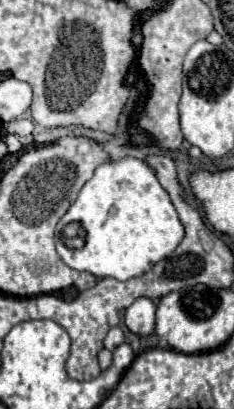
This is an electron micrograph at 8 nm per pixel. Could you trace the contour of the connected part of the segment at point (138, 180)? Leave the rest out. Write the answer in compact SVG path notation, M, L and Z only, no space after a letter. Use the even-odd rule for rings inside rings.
M122 157L98 165L92 179L86 181L78 199L56 227L56 251L76 271L88 271L98 279L114 277L128 281L144 275L154 263L168 257L182 237L184 227L154 169L144 159ZM70 223L78 223L86 233L80 249L64 243L64 227Z

